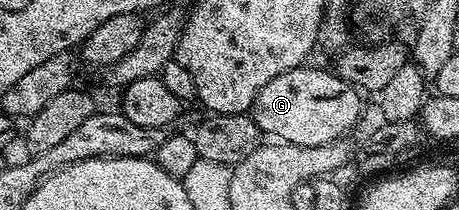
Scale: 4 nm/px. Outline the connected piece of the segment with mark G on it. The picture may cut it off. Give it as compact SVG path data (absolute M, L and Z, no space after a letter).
M309 67L287 70L279 74L279 78L271 78L271 82L259 90L251 115L266 137L314 148L338 143L360 122L362 93L336 71Z

